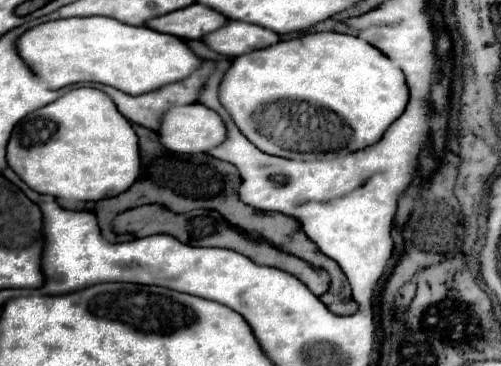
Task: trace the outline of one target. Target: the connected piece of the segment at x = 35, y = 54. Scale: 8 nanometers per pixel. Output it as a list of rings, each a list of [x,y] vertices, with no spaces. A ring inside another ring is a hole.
[[[105,16],[39,24],[19,38],[17,48],[27,66],[31,64],[31,70],[39,80],[45,80],[53,90],[77,82],[99,82],[137,96],[181,82],[201,66],[201,58],[183,40],[149,30],[147,26],[137,28]]]

